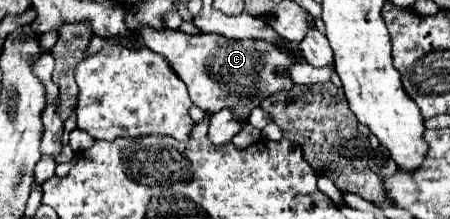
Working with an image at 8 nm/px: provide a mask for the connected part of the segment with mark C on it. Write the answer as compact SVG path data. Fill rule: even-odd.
M141 29L139 45L147 45L155 53L167 57L173 65L175 73L187 83L191 101L203 109L217 113L223 107L231 109L233 117L239 123L245 123L255 99L265 99L277 91L289 91L293 81L289 77L289 69L297 63L293 53L277 43L261 41L261 39L227 39L217 33L203 33L203 35L187 35L181 31L155 31L155 29ZM237 99L251 99L249 103L239 103Z

